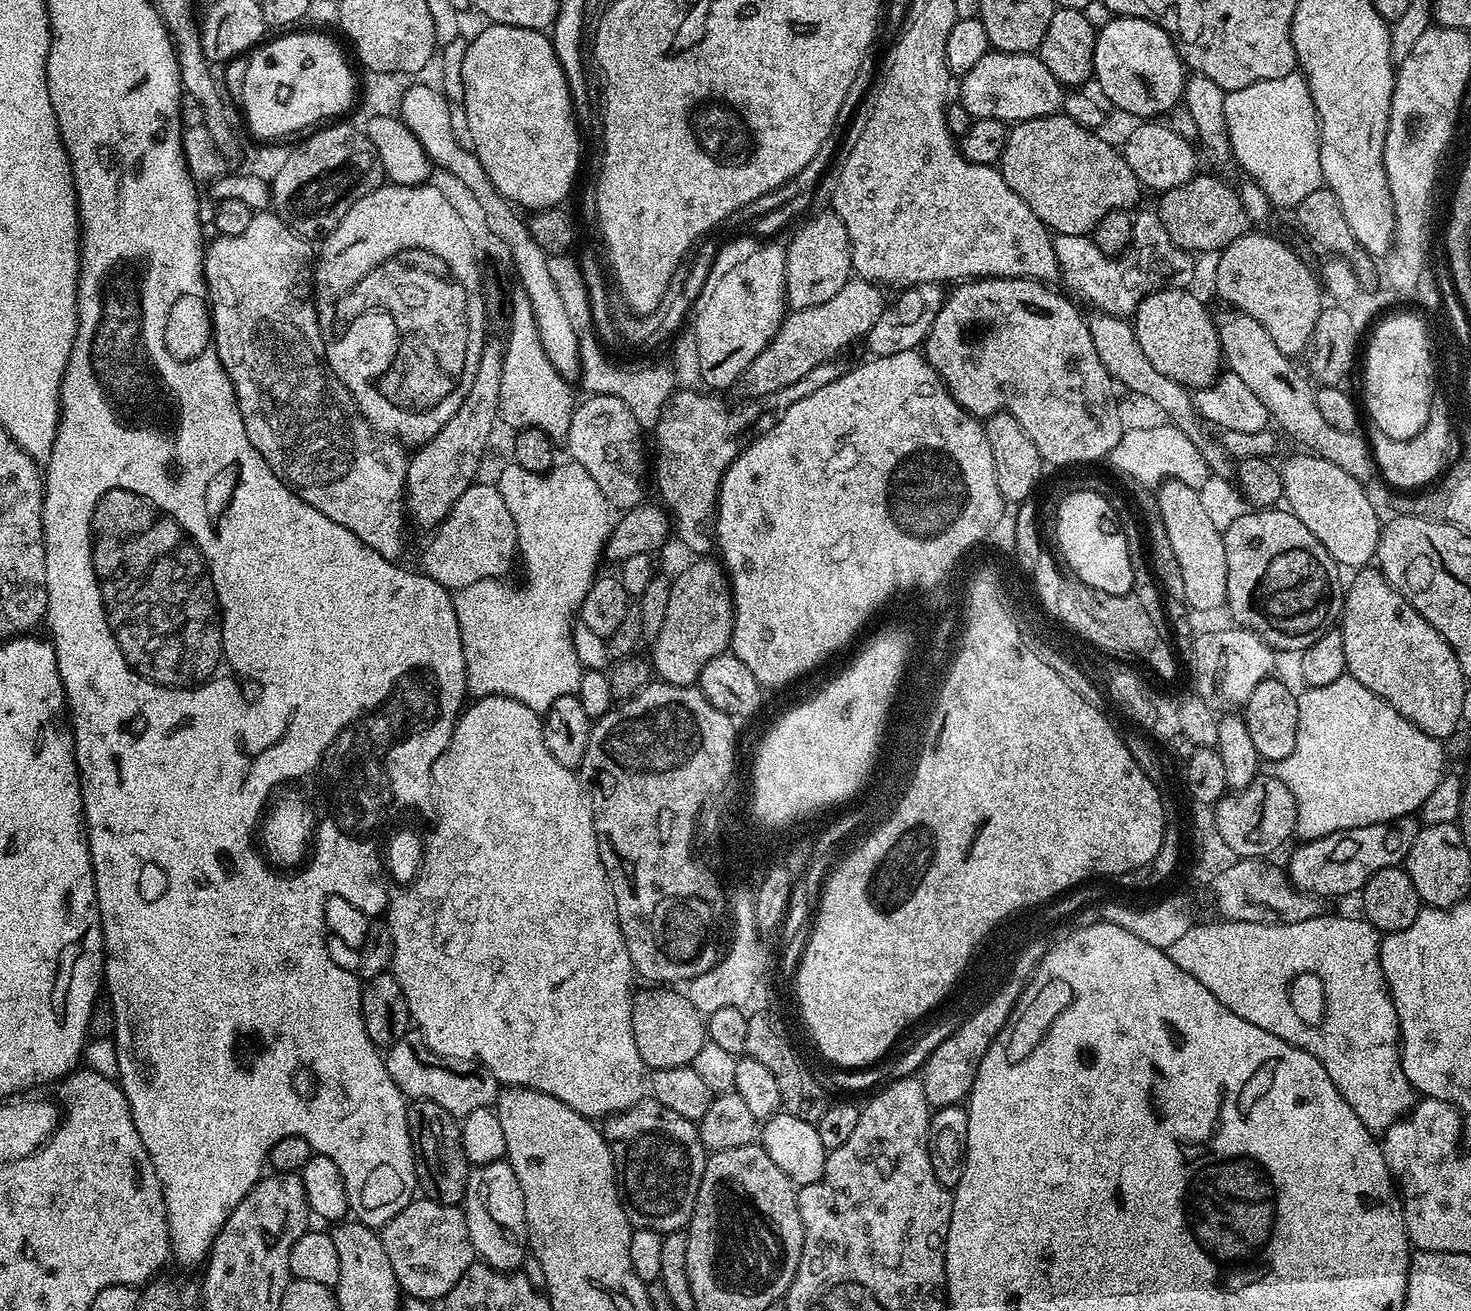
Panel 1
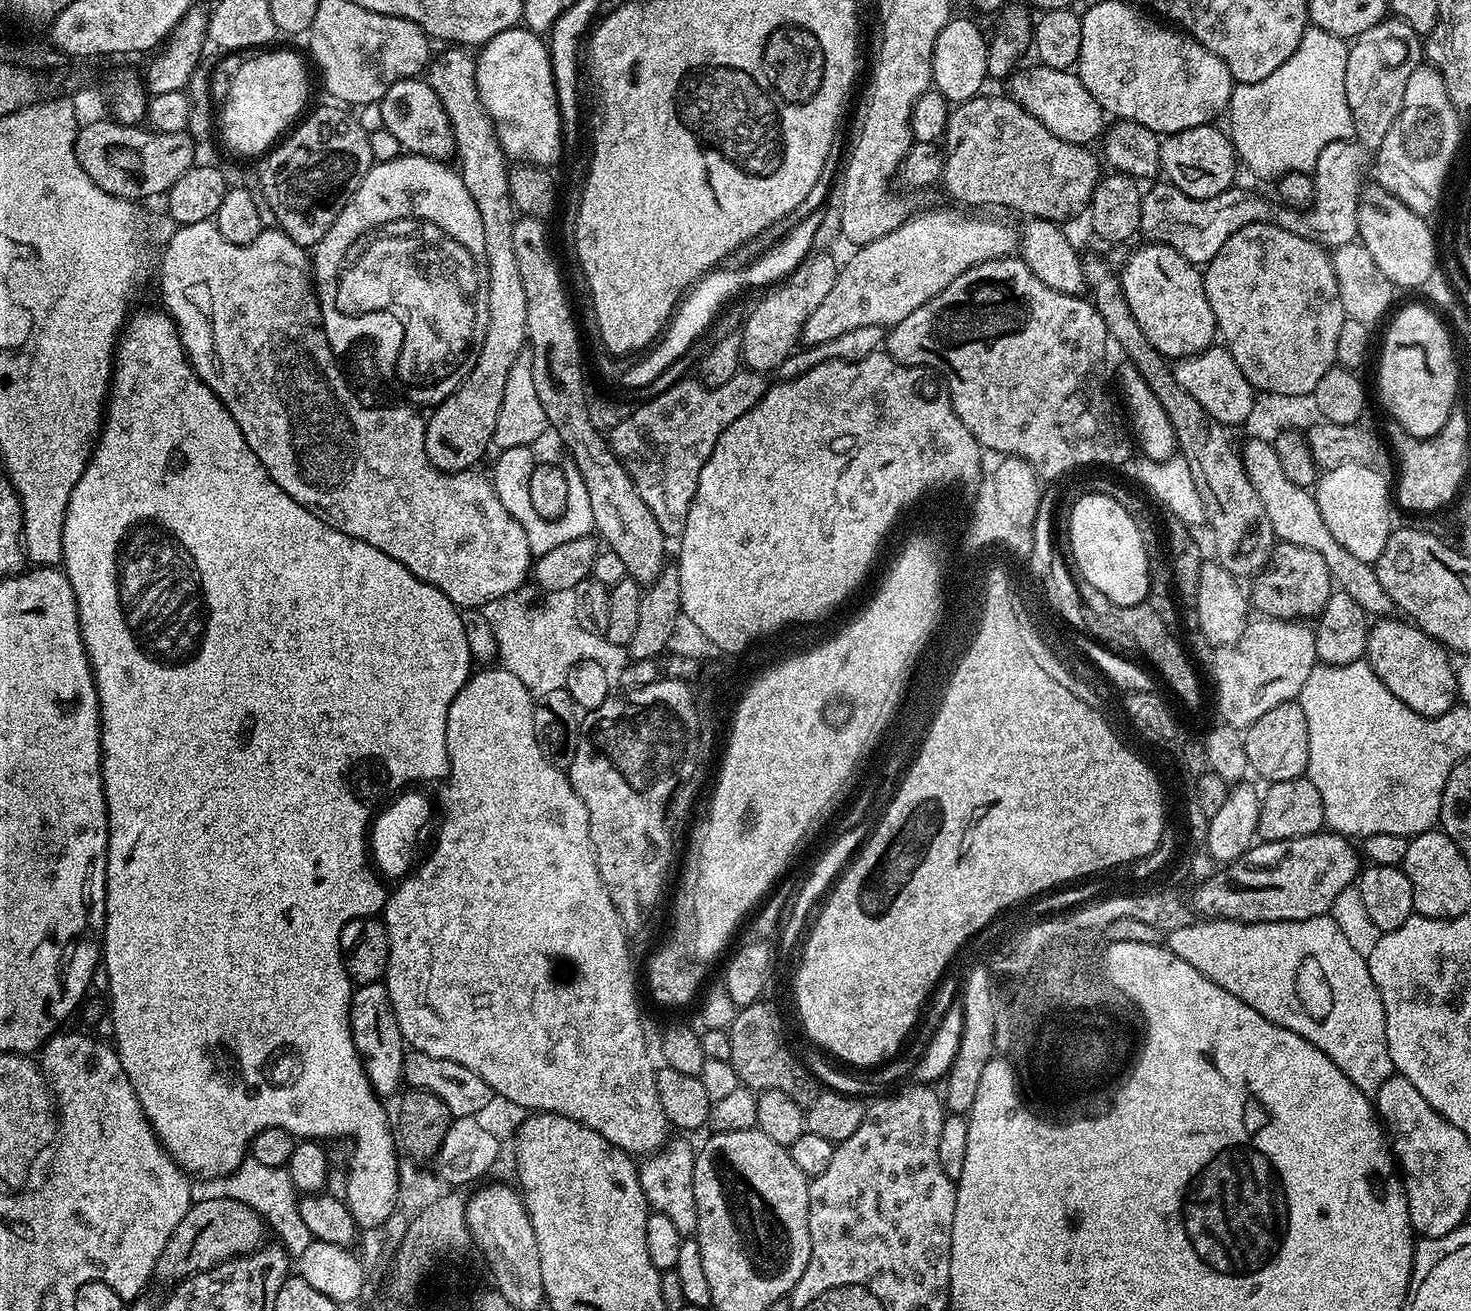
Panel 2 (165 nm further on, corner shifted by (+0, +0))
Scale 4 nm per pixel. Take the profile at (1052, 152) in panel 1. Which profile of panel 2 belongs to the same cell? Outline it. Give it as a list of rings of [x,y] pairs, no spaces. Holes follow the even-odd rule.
[[[981,94],[971,100],[957,103],[949,111],[942,137],[944,169],[940,174],[940,180],[948,191],[949,198],[960,204],[973,204],[976,207],[973,209],[976,210],[983,209],[980,208],[983,204],[1001,204],[1004,208],[1021,212],[1024,218],[1048,220],[1059,224],[1078,213],[1081,215],[1092,200],[1102,175],[1099,159],[1095,159],[1087,147],[1066,143],[1050,134],[1038,122],[1038,118],[1031,116],[1015,100],[1004,96]]]

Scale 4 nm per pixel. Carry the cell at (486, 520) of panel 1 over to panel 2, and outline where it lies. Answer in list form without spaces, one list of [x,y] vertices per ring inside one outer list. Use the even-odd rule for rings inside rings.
[[[203,220],[202,222],[194,222],[193,224],[182,224],[175,229],[176,233],[168,240],[168,245],[164,248],[164,253],[158,256],[158,272],[160,268],[160,300],[163,311],[168,313],[168,317],[176,323],[176,329],[180,335],[180,344],[184,348],[184,352],[188,355],[188,361],[192,364],[192,371],[198,374],[198,378],[206,386],[210,386],[210,390],[215,396],[220,397],[220,401],[226,406],[226,410],[230,410],[230,418],[234,418],[234,422],[238,422],[238,430],[242,430],[242,434],[246,438],[246,442],[250,446],[250,450],[254,450],[254,454],[258,454],[258,462],[262,462],[262,466],[266,466],[266,470],[270,474],[270,478],[276,485],[286,494],[290,494],[290,498],[294,498],[294,502],[298,502],[302,506],[306,506],[306,510],[310,510],[310,514],[314,514],[318,518],[322,518],[322,522],[326,522],[334,530],[342,530],[342,534],[350,534],[350,538],[358,538],[362,542],[370,542],[370,546],[374,546],[374,550],[382,550],[382,554],[390,554],[390,558],[394,558],[394,562],[402,562],[402,566],[406,566],[406,570],[410,570],[410,574],[417,576],[422,582],[426,582],[430,586],[434,586],[438,590],[442,590],[442,594],[446,594],[446,598],[450,598],[450,602],[454,602],[457,608],[461,610],[480,610],[485,604],[490,603],[492,599],[498,599],[499,596],[508,595],[511,592],[519,593],[520,583],[530,576],[530,569],[534,563],[534,557],[530,550],[530,542],[526,542],[526,532],[523,524],[519,524],[512,517],[510,510],[506,510],[506,506],[502,506],[502,502],[498,498],[498,494],[492,488],[491,479],[487,475],[479,476],[479,471],[469,470],[467,472],[443,472],[433,466],[426,454],[426,442],[424,441],[424,425],[425,417],[419,416],[417,409],[412,406],[403,406],[404,408],[367,408],[358,397],[352,393],[350,385],[344,381],[344,376],[340,373],[340,368],[336,365],[338,360],[337,353],[332,351],[328,345],[328,339],[324,333],[324,326],[320,319],[320,302],[314,291],[314,269],[309,253],[301,244],[295,244],[292,239],[279,227],[265,228],[258,234],[258,238],[254,238],[254,242],[250,242],[246,246],[238,246],[234,242],[226,242],[226,238],[222,238],[222,234],[218,234],[215,223],[212,220]]]

